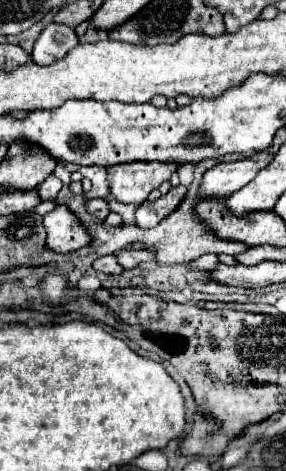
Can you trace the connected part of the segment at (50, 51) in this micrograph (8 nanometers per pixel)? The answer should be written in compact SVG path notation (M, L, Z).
M52 22L38 36L34 50L32 50L32 60L40 66L52 64L52 62L64 58L76 44L78 44L78 36L76 36L74 28Z

